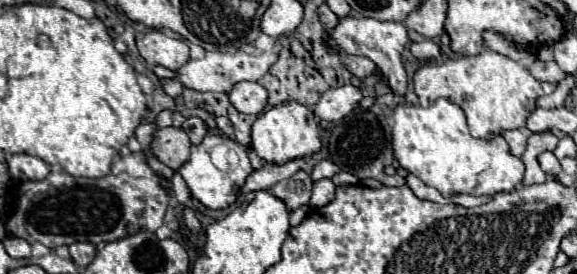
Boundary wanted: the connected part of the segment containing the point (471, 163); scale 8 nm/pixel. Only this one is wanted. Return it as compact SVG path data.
M438 99L426 109L408 103L398 105L394 109L392 151L406 171L416 175L428 187L438 189L444 197L458 193L496 195L502 191L512 191L524 177L524 163L518 157L508 155L508 143L504 137L472 137L464 111L460 111L460 107L448 99Z

